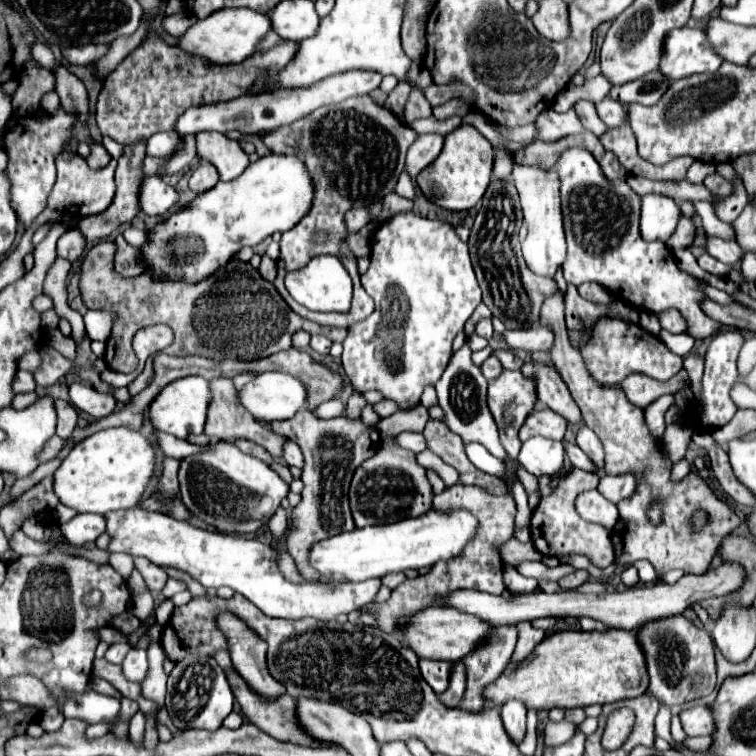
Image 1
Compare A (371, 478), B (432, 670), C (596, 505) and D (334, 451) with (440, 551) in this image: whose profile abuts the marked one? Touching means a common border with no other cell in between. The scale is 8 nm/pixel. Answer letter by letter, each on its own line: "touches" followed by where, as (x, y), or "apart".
A: touches (394, 521)
B: apart
C: apart
D: touches (316, 543)

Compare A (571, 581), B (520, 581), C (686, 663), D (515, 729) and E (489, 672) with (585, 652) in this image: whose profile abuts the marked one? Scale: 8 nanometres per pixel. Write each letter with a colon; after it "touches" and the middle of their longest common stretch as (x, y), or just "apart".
A: apart
B: apart
C: touches (645, 659)
D: touches (515, 699)
E: touches (492, 683)

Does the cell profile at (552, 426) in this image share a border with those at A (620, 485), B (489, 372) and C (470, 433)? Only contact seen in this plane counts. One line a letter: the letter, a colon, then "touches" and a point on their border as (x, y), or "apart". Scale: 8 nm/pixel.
A: apart
B: apart
C: apart

